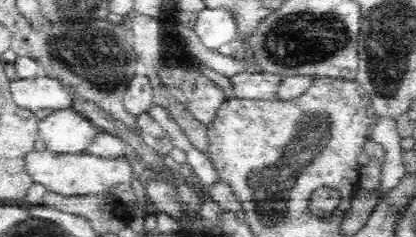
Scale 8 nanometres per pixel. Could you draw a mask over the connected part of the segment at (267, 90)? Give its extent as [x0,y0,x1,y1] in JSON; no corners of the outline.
[225,69,282,99]

